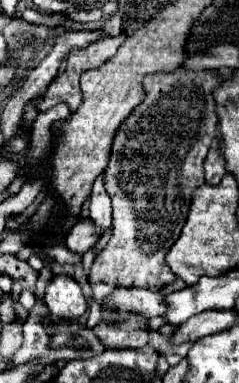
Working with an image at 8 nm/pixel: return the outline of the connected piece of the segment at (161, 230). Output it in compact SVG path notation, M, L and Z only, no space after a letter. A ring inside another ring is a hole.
M174 70L170 74L150 74L144 80L146 98L140 102L132 114L116 130L110 160L104 176L104 188L112 198L112 216L114 232L106 248L94 258L90 284L116 284L116 286L138 286L154 288L168 282L174 282L176 276L168 270L164 256L180 236L180 230L186 222L192 194L198 186L204 184L204 160L216 138L216 102L212 90L222 82L210 70Z

